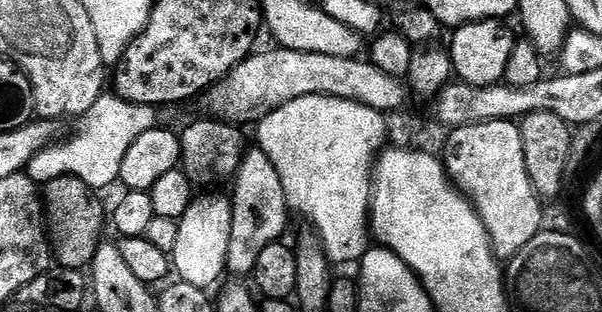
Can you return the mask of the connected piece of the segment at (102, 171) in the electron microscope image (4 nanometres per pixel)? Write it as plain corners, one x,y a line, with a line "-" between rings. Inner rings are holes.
105,92
100,95
94,108
83,119
84,127
73,138
65,137
47,146
38,156
34,156
26,173
37,184
47,184
50,180
58,180
58,176
69,174
81,178
96,192
100,192
103,186
115,187
120,176
122,160
130,144
134,144
134,140
138,140
142,132
157,129
156,114
158,114
157,107
130,104
114,92

